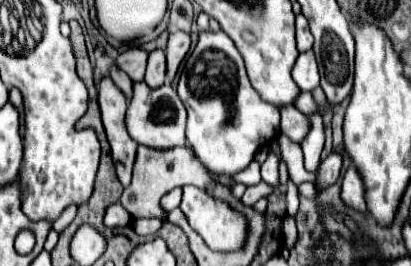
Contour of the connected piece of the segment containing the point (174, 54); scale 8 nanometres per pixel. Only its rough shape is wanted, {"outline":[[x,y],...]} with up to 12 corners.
{"outline":[[187,32],[169,34],[165,48],[167,78],[171,84],[175,72],[191,46]]}

